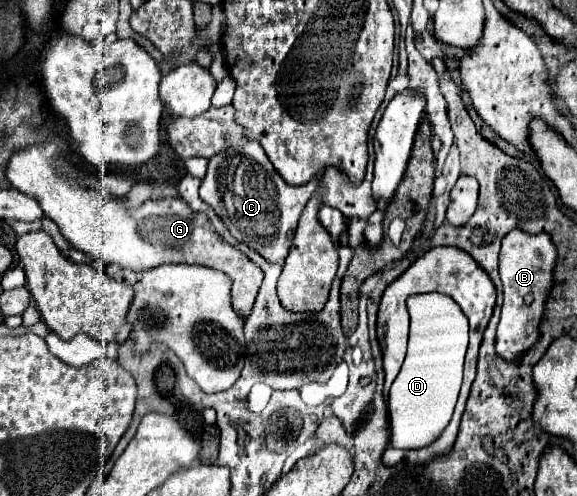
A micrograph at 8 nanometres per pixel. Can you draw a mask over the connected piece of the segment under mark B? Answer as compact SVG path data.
M511 230L501 242L499 254L499 276L503 282L503 308L501 320L497 326L495 350L505 360L517 360L527 348L537 342L539 322L543 316L543 304L553 286L553 264L555 264L555 246L547 234L529 236L525 232Z

